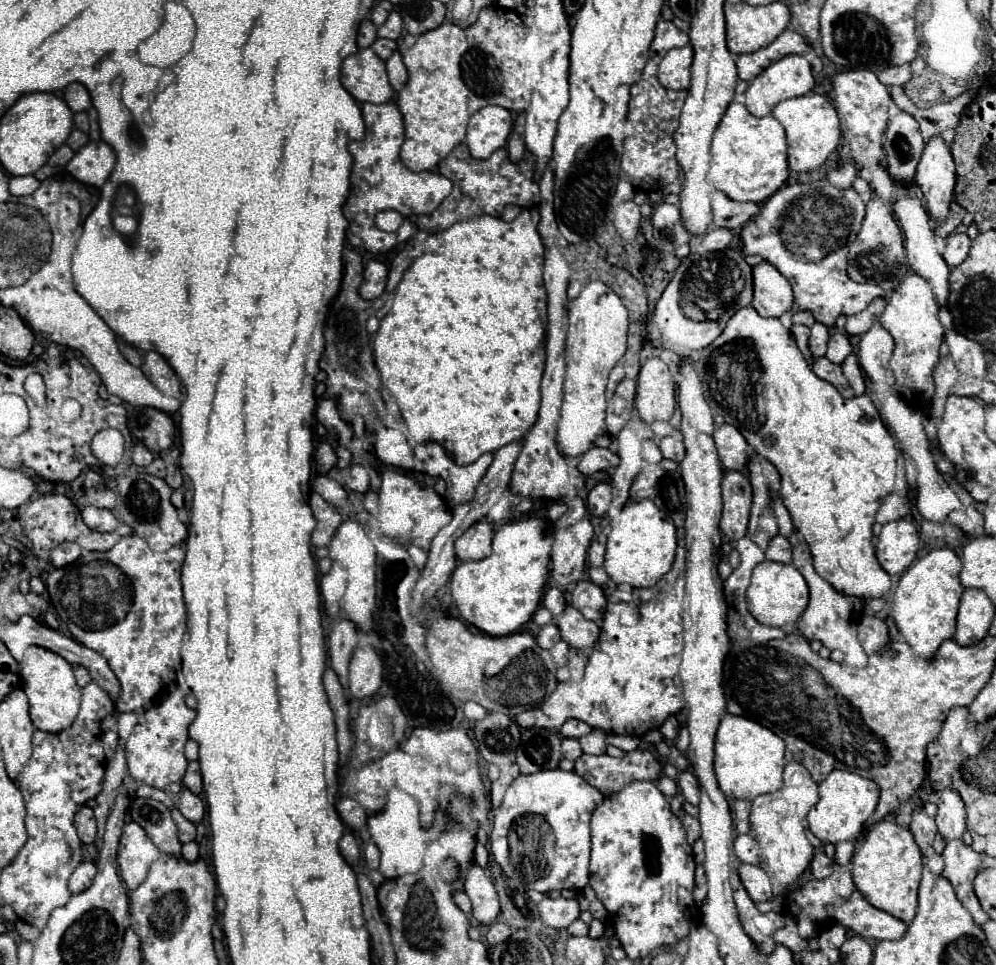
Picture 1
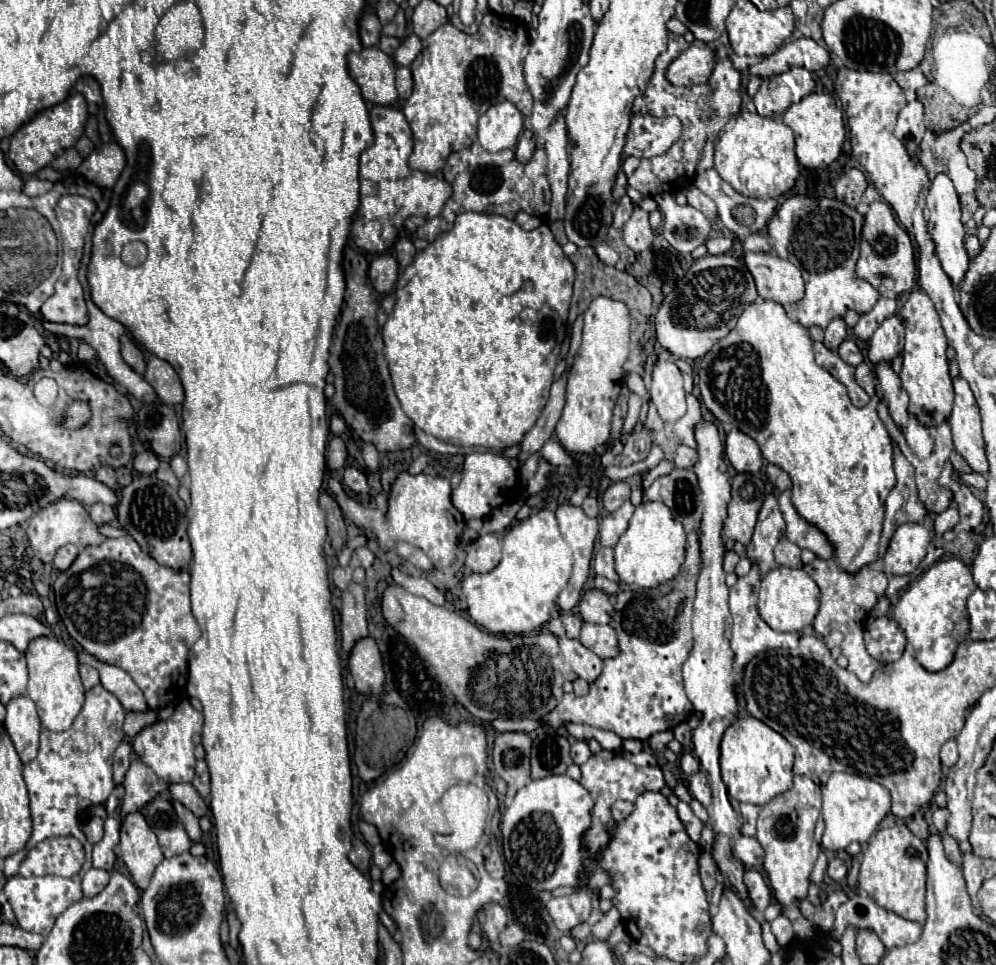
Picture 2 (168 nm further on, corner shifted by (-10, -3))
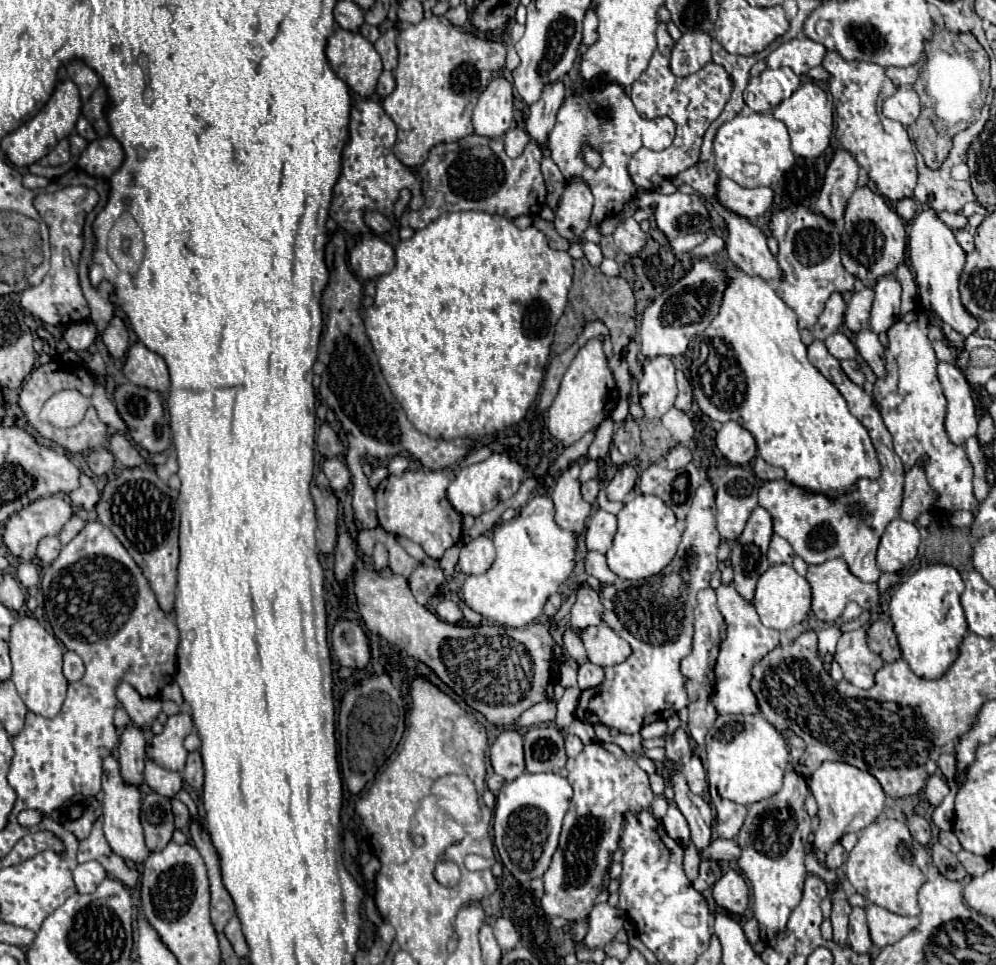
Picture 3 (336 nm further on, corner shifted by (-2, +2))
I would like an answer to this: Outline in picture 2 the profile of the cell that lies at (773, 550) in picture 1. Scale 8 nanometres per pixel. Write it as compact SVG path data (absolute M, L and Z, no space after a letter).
M781 538L781 542L775 548L775 562L789 568L803 568L801 562L801 548L787 538Z

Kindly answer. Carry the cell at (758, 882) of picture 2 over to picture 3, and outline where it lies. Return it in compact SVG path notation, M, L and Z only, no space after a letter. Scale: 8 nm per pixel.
M729 869L715 885L713 897L719 909L725 909L731 915L741 915L749 907L749 887L745 877L739 871Z

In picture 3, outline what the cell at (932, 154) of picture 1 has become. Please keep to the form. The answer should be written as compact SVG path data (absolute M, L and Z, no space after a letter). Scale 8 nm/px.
M927 205L927 209L923 209L913 219L911 233L909 233L909 261L917 273L917 287L919 287L923 307L935 315L935 319L943 327L943 333L949 345L955 349L961 349L965 337L973 333L977 327L975 319L963 309L959 299L959 289L957 289L959 275L965 265L965 251L961 249L961 245L957 245L953 229L939 219L937 211L931 205Z

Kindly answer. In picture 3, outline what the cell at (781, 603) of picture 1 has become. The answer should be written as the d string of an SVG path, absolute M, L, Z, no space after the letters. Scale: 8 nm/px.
M773 565L757 581L753 605L765 627L783 631L783 629L789 629L797 623L801 623L807 617L807 613L811 611L811 587L809 587L807 579L801 577L791 565Z

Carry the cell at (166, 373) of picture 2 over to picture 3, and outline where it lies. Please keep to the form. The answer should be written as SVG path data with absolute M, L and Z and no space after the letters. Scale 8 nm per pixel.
M135 343L127 351L123 371L127 379L135 385L153 389L157 393L163 393L169 389L169 373L167 373L165 361L157 353L149 351L143 343Z

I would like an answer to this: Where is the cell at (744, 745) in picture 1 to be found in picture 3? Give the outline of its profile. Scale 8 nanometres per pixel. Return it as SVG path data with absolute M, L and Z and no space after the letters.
M761 713L753 715L719 715L705 737L707 775L721 797L751 805L777 793L783 785L783 773L789 765L789 749L783 735L765 721Z

